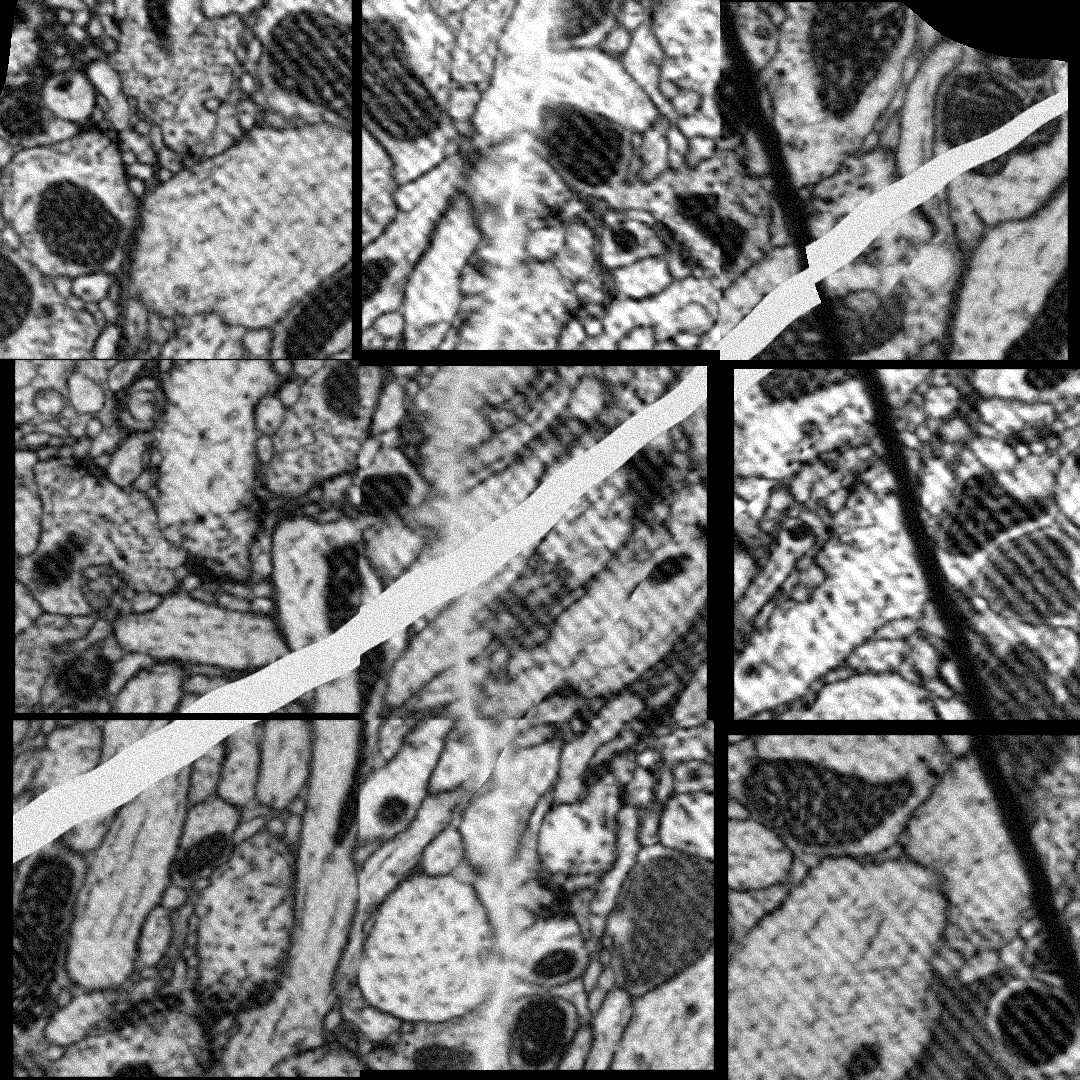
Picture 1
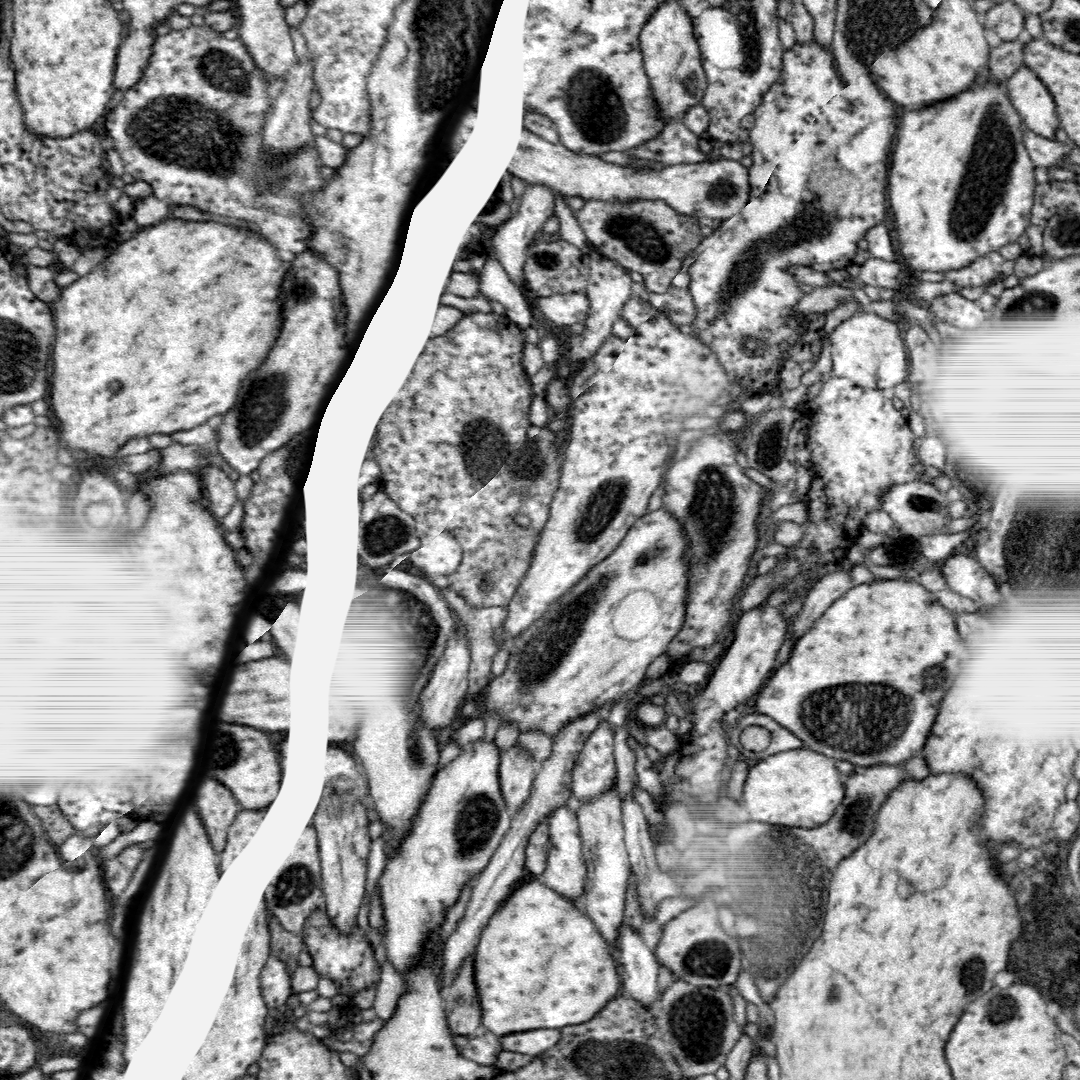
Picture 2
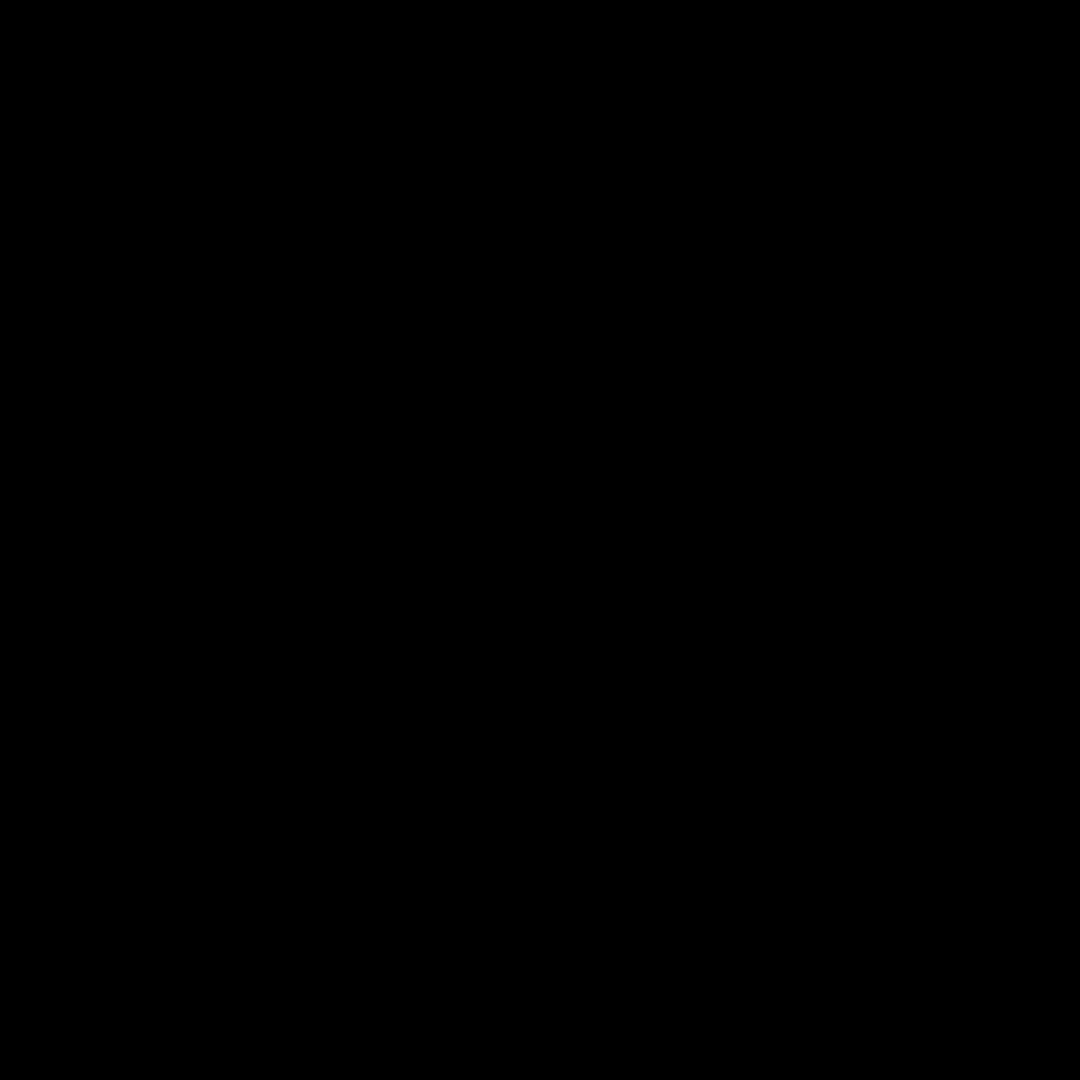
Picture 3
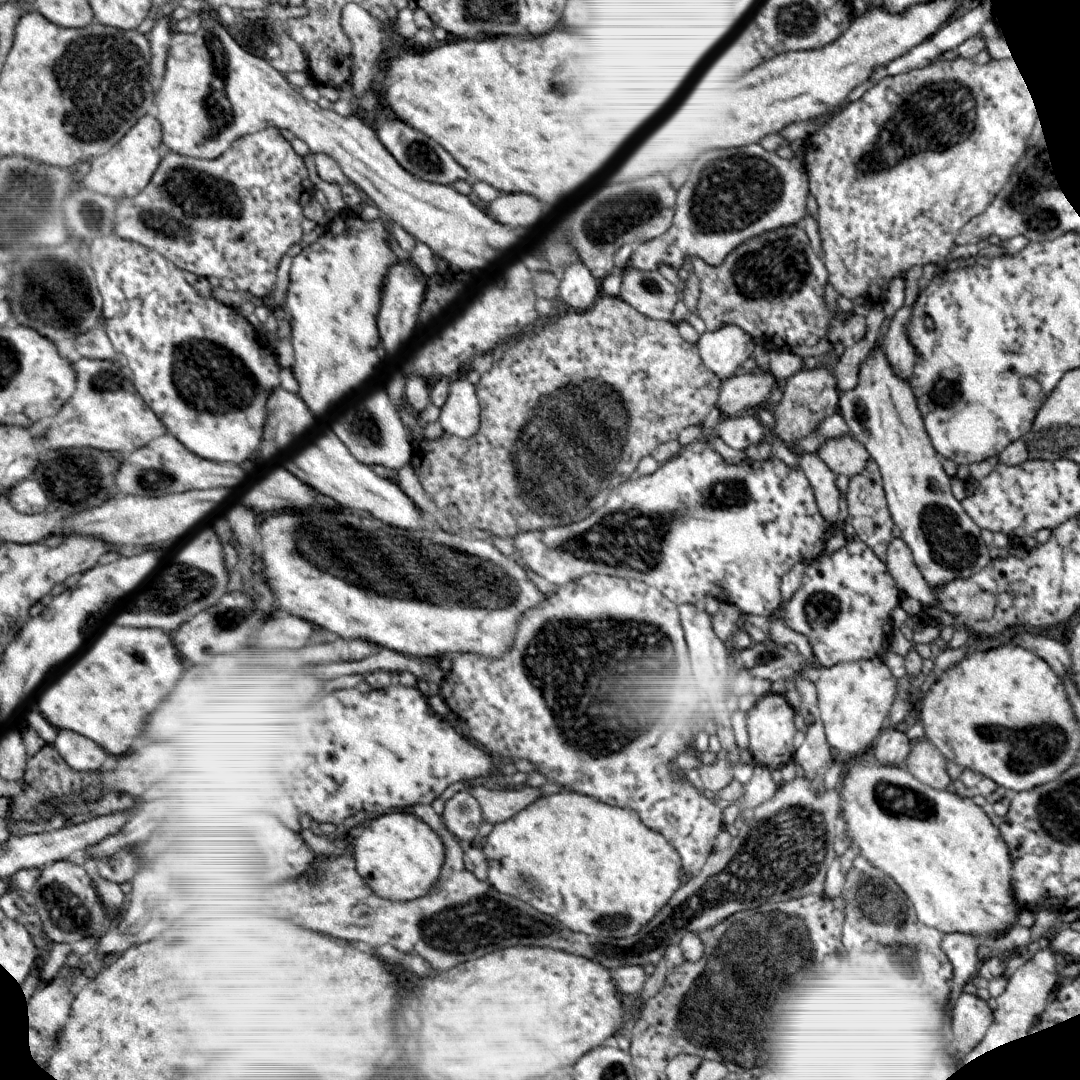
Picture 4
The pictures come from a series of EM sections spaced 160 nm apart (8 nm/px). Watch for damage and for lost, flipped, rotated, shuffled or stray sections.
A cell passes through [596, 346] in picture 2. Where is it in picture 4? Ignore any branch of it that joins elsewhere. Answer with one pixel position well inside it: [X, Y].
[843, 455]

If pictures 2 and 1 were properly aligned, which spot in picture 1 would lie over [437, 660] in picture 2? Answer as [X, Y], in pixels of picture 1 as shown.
[384, 674]

